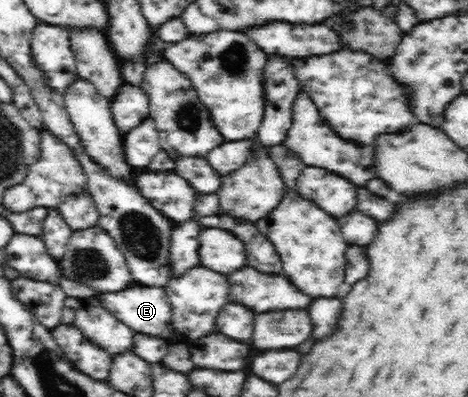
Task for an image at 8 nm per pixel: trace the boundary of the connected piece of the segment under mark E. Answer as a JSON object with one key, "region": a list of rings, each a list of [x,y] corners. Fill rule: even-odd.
{"region":[[[131,285],[115,293],[102,293],[99,303],[102,303],[108,312],[111,312],[115,318],[119,318],[123,324],[127,324],[136,334],[167,339],[176,332],[171,324],[171,304],[167,301],[166,291],[162,287]]]}

